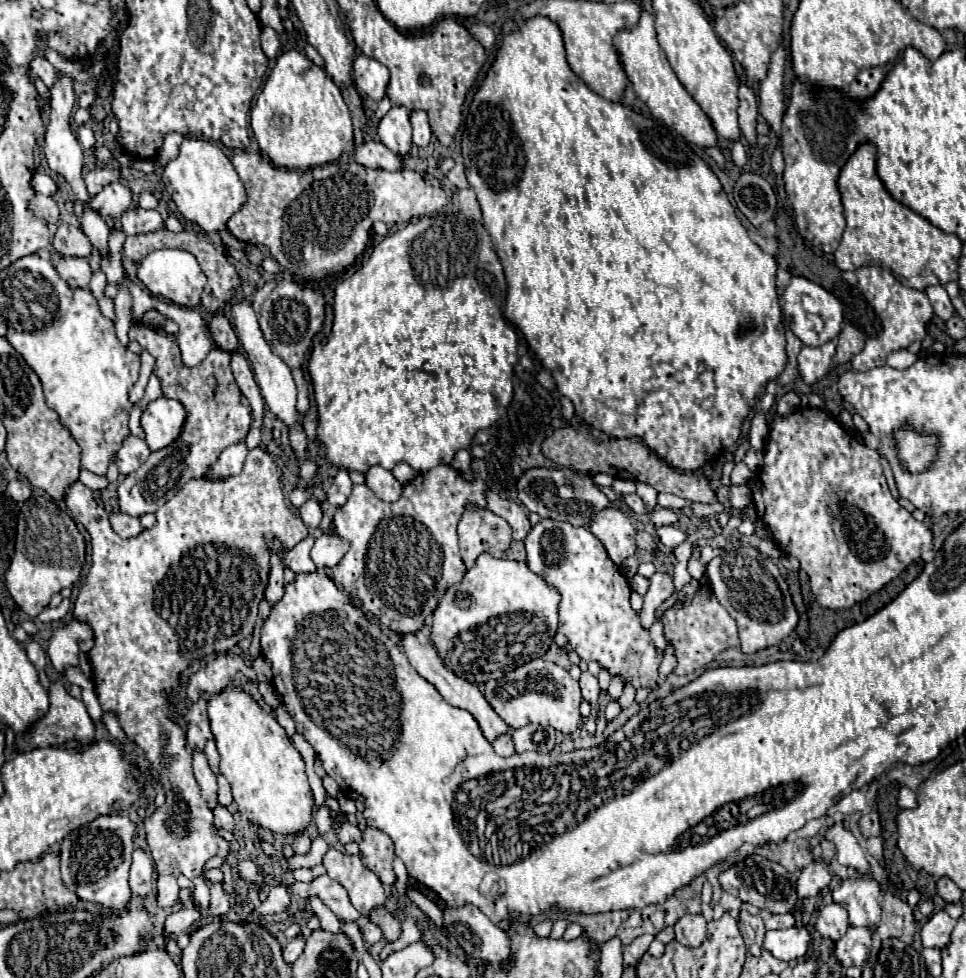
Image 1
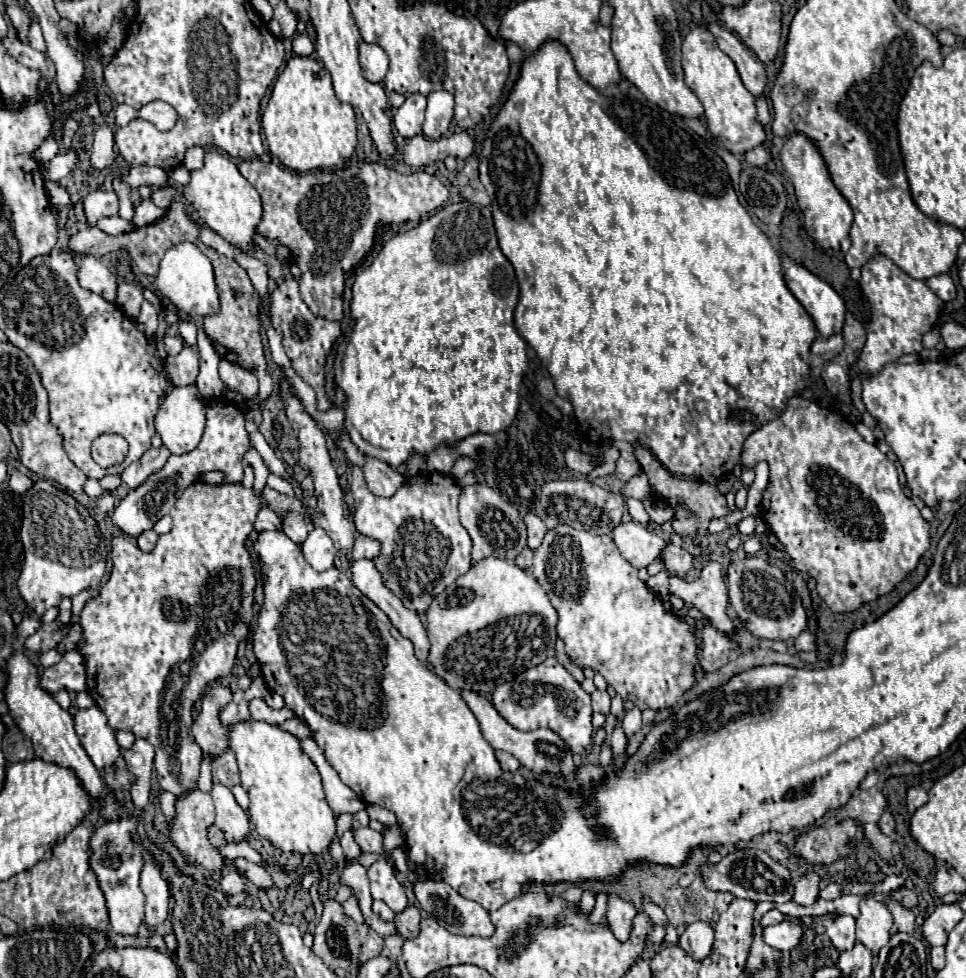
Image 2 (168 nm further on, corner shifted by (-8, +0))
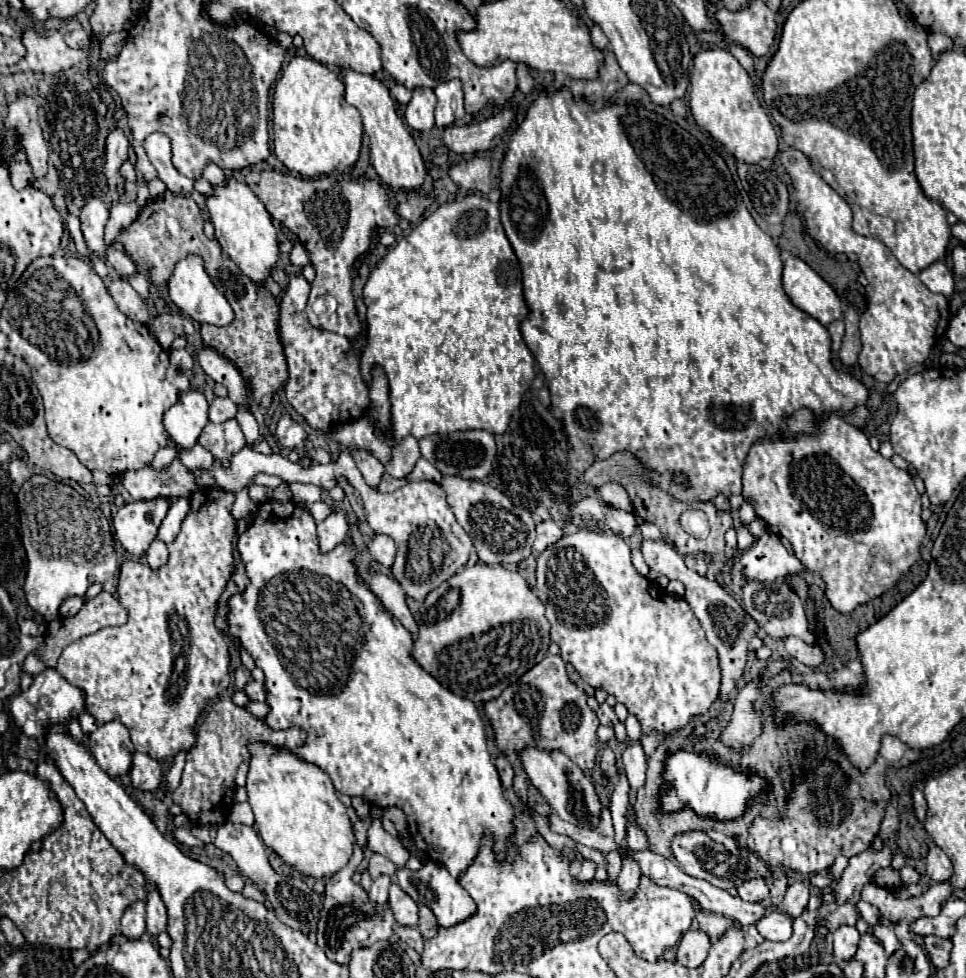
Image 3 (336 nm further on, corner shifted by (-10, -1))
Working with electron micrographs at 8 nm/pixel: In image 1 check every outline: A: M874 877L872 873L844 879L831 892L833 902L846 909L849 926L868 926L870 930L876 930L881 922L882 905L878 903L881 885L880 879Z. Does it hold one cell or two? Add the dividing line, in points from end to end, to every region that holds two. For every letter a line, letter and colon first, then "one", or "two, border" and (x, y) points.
A: one

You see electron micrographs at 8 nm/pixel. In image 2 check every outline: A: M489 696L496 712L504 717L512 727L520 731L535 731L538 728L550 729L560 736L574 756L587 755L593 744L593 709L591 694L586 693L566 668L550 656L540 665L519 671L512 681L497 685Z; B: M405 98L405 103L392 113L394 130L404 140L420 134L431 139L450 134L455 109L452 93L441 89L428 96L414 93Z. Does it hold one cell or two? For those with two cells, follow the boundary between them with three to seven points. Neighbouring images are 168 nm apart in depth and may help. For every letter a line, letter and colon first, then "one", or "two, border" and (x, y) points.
A: one
B: two, border (427, 96), (422, 125), (423, 133)

